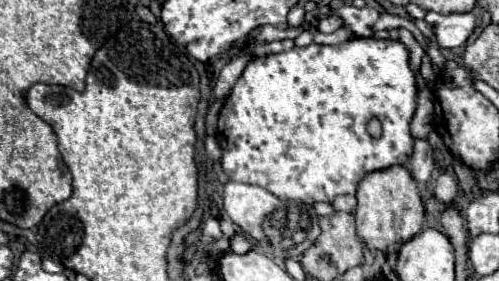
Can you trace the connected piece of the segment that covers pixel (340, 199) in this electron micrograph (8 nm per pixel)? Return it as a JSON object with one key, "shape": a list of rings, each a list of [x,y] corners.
{"shape":[[[337,196],[331,204],[333,204],[335,212],[353,212],[357,200],[355,200],[355,196]]]}

